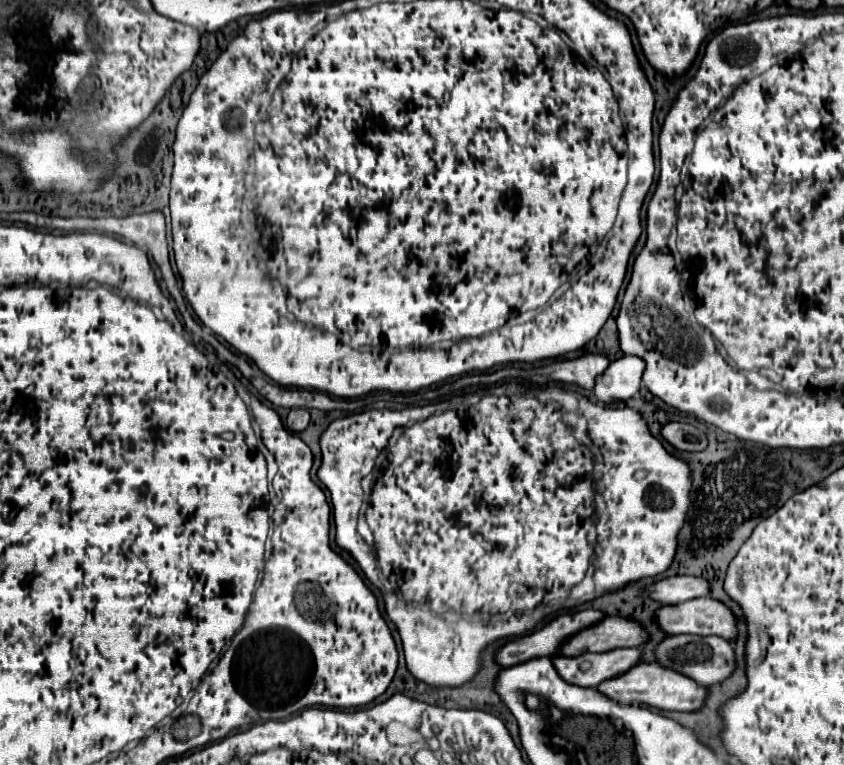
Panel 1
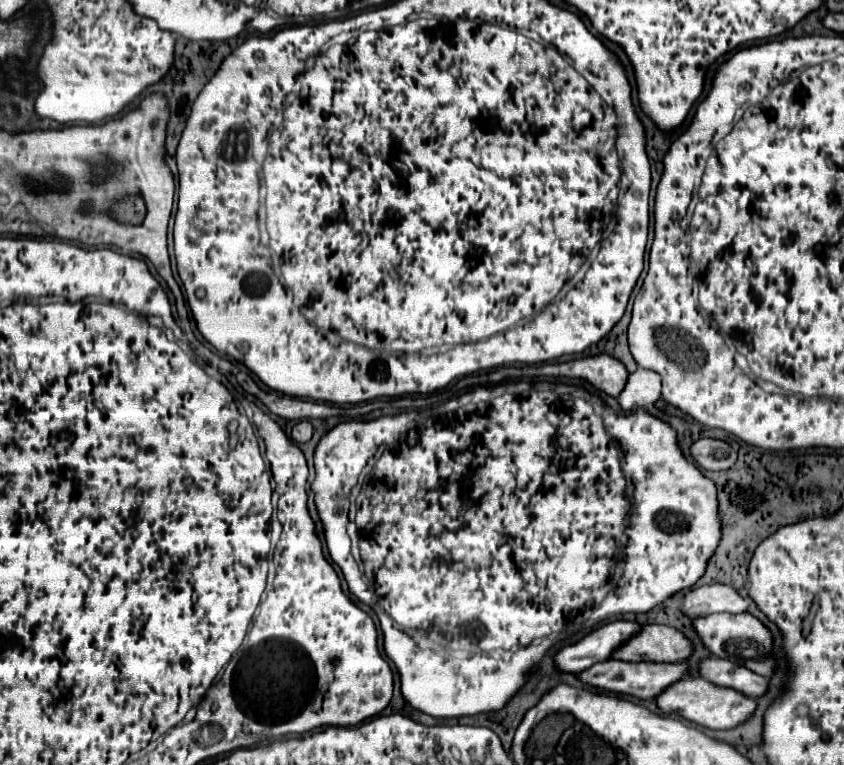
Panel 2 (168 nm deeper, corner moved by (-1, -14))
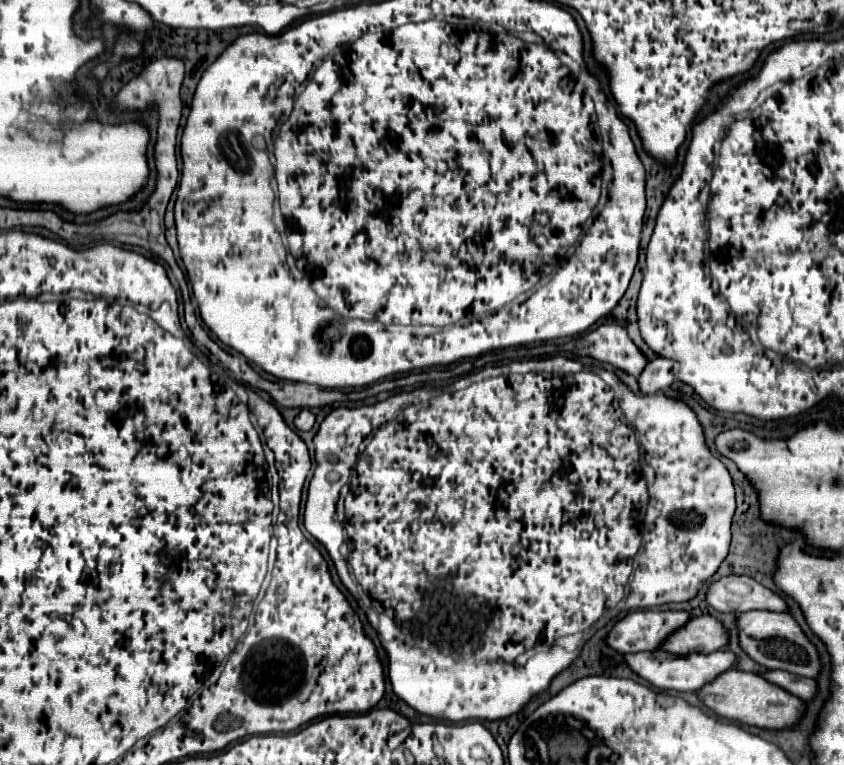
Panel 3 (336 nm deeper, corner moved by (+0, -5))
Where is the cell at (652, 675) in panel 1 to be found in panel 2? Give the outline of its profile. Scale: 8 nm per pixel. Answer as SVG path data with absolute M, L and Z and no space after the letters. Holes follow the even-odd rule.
M685 678L685 680L677 680L677 684L671 684L669 688L665 688L665 692L661 692L661 696L655 696L655 702L659 706L659 710L663 710L665 714L679 714L681 718L705 726L709 730L727 730L733 728L737 724L741 724L743 720L747 720L757 702L737 690L731 688L719 688L709 684L703 678Z

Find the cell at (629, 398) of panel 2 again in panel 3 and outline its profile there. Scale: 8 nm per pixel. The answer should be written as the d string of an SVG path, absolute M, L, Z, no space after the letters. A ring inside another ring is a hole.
M658 357L658 359L650 361L638 379L640 391L642 393L656 393L656 391L668 389L674 383L672 369L674 369L674 363L670 359Z

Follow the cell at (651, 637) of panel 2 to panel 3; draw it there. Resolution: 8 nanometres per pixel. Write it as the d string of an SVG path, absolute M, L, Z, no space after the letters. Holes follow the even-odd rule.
M700 615L696 619L690 619L688 625L684 625L680 631L672 633L662 649L676 655L712 653L724 649L728 641L730 633L722 621L712 615Z

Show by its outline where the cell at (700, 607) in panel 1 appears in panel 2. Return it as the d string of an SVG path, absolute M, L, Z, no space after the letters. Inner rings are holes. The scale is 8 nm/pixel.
M709 614L693 620L693 630L701 644L719 658L733 660L761 676L771 676L775 670L775 660L771 652L771 634L769 630L751 614Z

